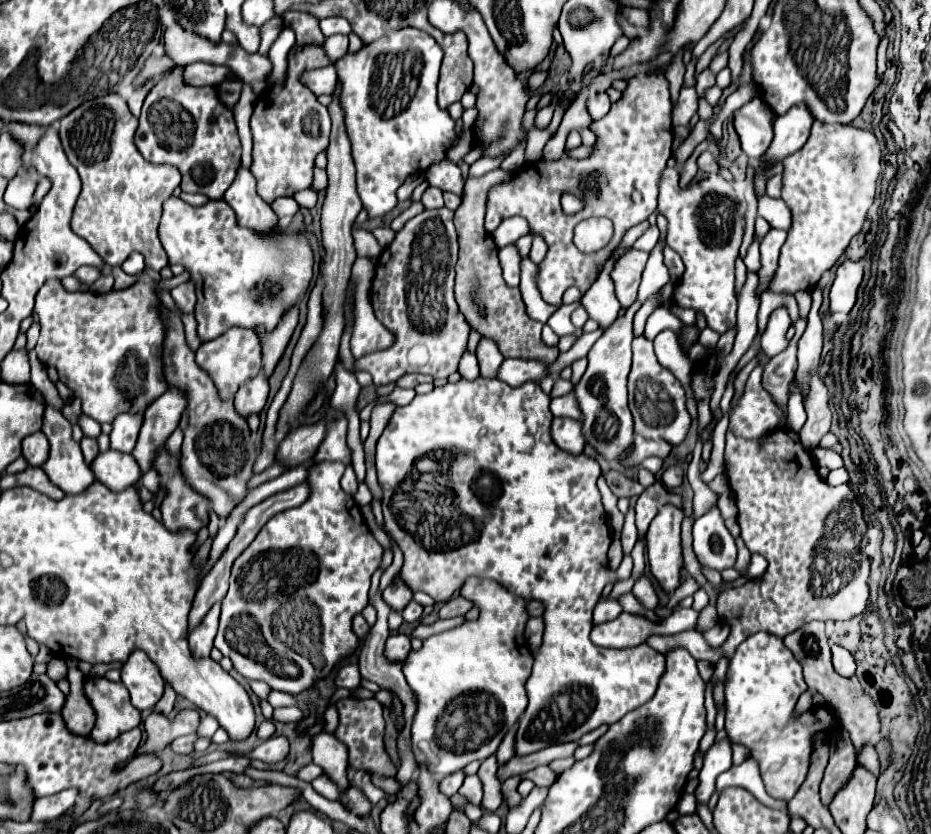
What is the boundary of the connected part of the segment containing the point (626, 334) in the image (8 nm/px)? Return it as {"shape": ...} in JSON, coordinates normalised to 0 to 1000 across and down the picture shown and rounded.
{"shape":[[[682,361],[669,380],[665,380],[643,406],[641,411],[635,416],[631,430],[633,430],[633,440],[626,447],[624,457],[618,462],[618,478],[622,483],[622,490],[626,495],[626,524],[631,529],[631,534],[635,534],[639,538],[639,543],[643,543],[646,548],[650,548],[654,555],[656,553],[665,553],[678,536],[680,536],[680,500],[678,493],[673,488],[673,450],[676,450],[676,440],[678,440],[678,406],[680,406],[680,378],[682,373],[689,368],[689,361]]]}

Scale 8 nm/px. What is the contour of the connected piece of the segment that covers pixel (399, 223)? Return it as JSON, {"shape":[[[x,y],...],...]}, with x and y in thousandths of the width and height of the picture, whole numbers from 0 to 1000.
{"shape":[[[447,245],[441,246],[437,252],[435,252],[432,257],[425,260],[419,272],[424,277],[431,276],[434,270],[444,260],[451,255],[450,248]]]}

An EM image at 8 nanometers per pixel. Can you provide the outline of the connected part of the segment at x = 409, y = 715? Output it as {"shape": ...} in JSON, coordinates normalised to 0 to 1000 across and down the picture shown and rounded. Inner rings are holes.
{"shape":[[[401,694],[401,725],[405,728],[405,747],[401,749],[401,757],[396,757],[396,761],[392,764],[390,773],[388,773],[388,781],[386,781],[386,800],[388,800],[388,812],[394,817],[401,817],[405,821],[409,821],[411,826],[418,826],[422,829],[431,845],[433,845],[433,857],[435,857],[435,869],[441,872],[444,869],[444,860],[448,855],[448,836],[446,831],[441,829],[439,819],[435,817],[435,809],[431,805],[431,795],[418,795],[414,788],[411,788],[411,776],[414,776],[414,766],[420,761],[418,759],[418,752],[416,752],[416,737],[420,735],[418,725],[414,725],[414,721],[409,718],[409,711],[407,711],[407,694]]]}

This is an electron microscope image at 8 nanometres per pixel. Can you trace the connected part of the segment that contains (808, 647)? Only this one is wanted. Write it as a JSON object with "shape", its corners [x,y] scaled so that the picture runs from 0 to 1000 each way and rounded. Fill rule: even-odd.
{"shape":[[[873,745],[869,749],[863,749],[860,754],[856,754],[856,759],[850,759],[847,764],[841,766],[843,776],[847,776],[847,781],[852,781],[854,790],[860,795],[863,800],[863,812],[869,821],[869,826],[875,826],[878,831],[882,831],[886,836],[888,843],[895,845],[899,862],[903,865],[903,872],[908,876],[912,876],[916,896],[918,896],[918,908],[923,908],[925,898],[929,893],[940,893],[942,891],[942,881],[946,881],[946,862],[944,862],[944,848],[942,841],[929,831],[923,821],[918,821],[914,814],[903,812],[895,795],[893,795],[893,778],[888,771],[888,761],[886,761],[886,747],[882,745]]]}

